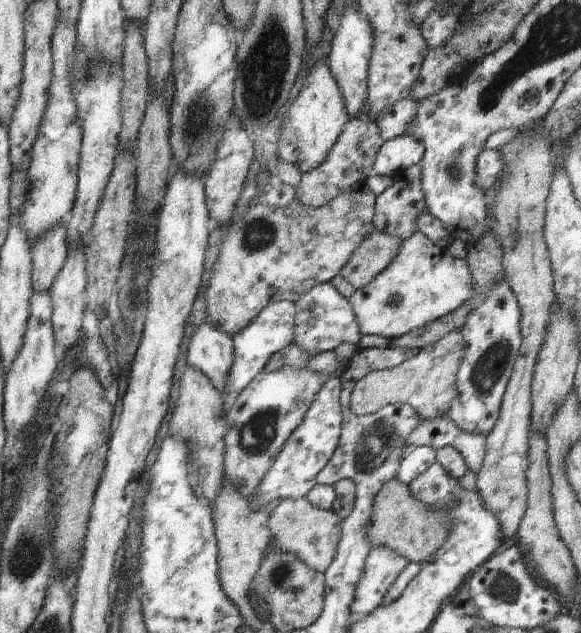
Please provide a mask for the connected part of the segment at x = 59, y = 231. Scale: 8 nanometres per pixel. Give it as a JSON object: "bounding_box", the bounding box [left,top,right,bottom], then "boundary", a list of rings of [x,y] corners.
{"bounding_box":[32,222,70,291],"boundary":[[[67,222],[60,223],[33,243],[34,270],[32,279],[35,291],[50,291],[62,273],[70,256]]]}

